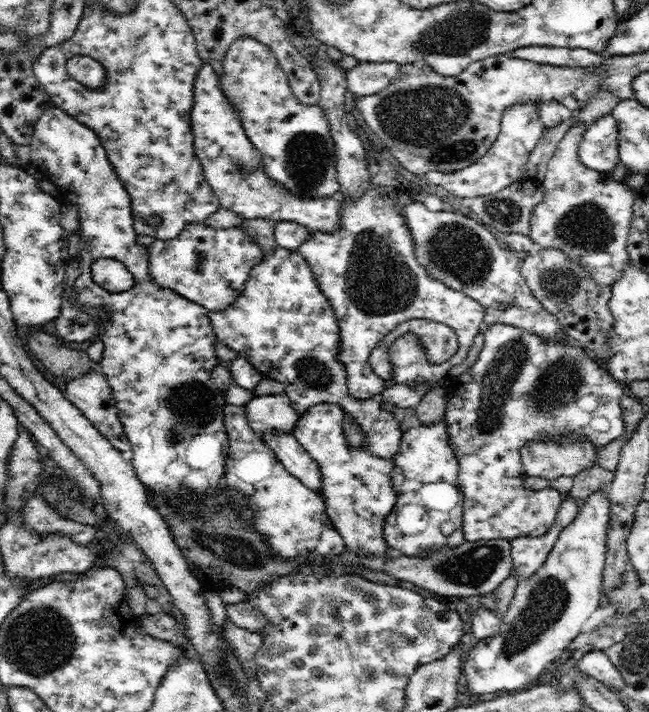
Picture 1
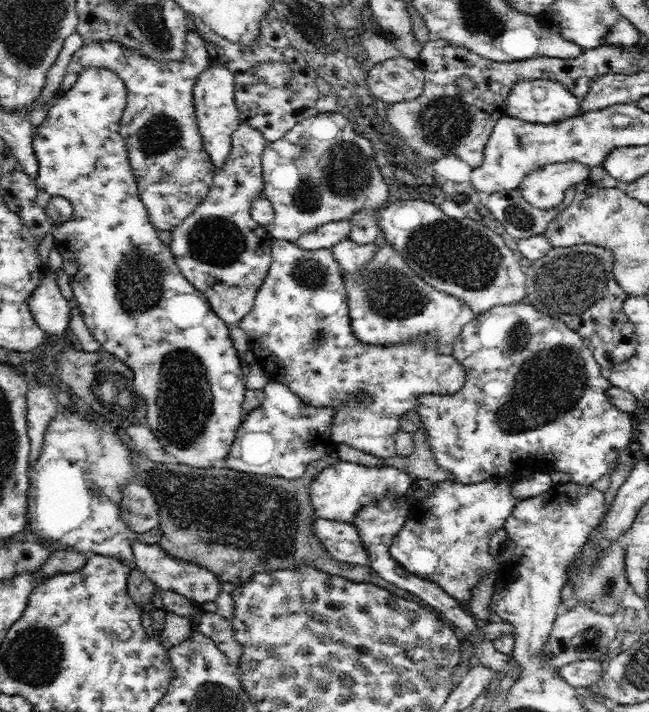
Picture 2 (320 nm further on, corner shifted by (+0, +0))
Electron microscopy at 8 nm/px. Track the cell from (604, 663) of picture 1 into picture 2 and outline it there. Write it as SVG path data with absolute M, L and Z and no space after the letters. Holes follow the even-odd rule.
M578 660L559 668L559 675L576 690L588 689L601 678L605 660Z

